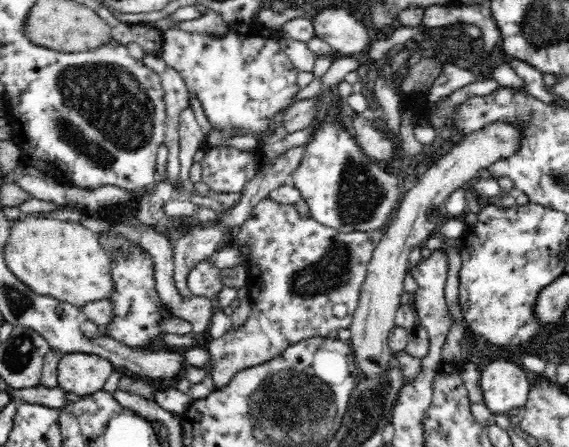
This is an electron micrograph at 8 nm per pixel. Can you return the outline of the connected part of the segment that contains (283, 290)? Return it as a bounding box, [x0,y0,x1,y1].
[206,197,383,388]

